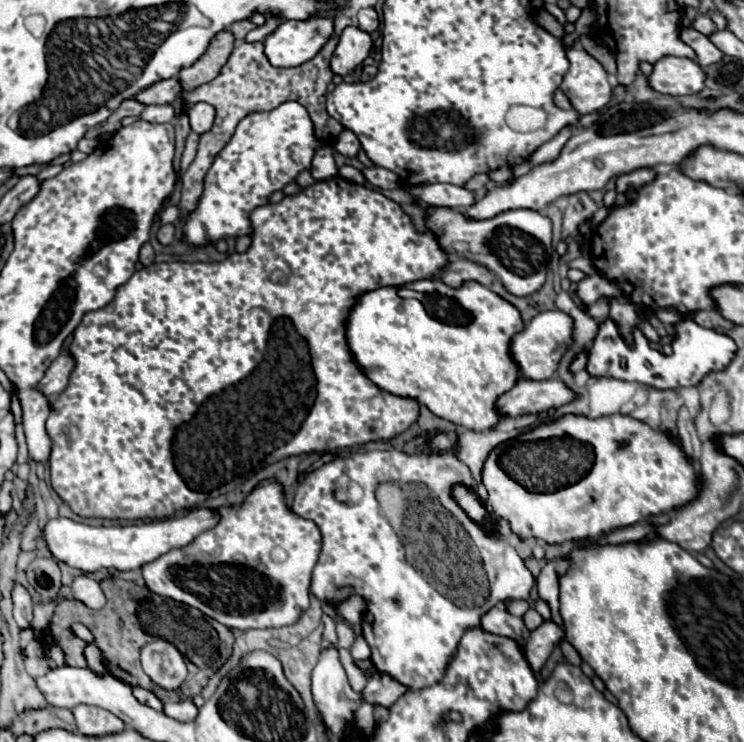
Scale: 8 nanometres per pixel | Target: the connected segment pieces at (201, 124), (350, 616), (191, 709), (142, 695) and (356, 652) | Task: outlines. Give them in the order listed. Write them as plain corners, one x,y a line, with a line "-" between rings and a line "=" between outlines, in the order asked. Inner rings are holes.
195,103
189,107
189,119
191,119
191,129
201,135
211,129
215,119
215,109
209,103
=
349,597
343,603
339,603
339,615
347,621
347,623
361,623
363,611
365,611
365,601
361,597
=
191,699
177,701
177,703
165,703
165,713
177,721
193,721
199,713
197,705
=
133,687
133,695
139,699
139,703
149,705
149,707
153,707
157,711
163,711
163,701
155,693
151,693
151,691
143,689
143,687
=
357,639
357,641
353,643
353,647
351,647
351,655
353,655
353,659
357,659
357,661
369,659
371,653
369,653
369,645
367,645
367,641
365,641
365,639

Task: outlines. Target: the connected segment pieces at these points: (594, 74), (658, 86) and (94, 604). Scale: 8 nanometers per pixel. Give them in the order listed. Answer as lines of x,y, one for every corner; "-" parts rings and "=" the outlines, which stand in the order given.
569,47
567,59
571,67
563,77
561,91
567,93
573,109
581,115
603,109
613,93
603,65
583,47
=
663,57
649,75
651,89
667,95
695,95
703,89
701,67
685,57
=
85,575
77,577
73,581
71,589
73,589
73,597
79,599
81,603
85,603
91,609
101,609
105,605
105,595
103,595
99,583
89,579
89,577
85,577

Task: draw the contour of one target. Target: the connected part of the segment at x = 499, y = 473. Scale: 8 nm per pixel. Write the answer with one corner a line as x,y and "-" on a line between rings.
563,415
561,419
557,419
553,423
539,425
535,429
531,429
531,431
527,431
527,433
511,439
511,441
505,441
505,443
497,445
493,449
493,453
489,453
489,457
485,459
483,473
481,473
481,485
487,491
487,497
485,499
481,499
479,493
473,487
467,487
467,485
453,485
453,489
451,489
453,499
467,513
467,517
471,521
475,521
477,525
481,525
487,533
493,533
493,531
497,531
499,519
501,519
501,521
505,521
505,523
511,525
511,533
515,533
517,537
521,537
521,539
535,537
535,539
543,539
545,543
551,543
551,545
563,545
563,543
571,543
571,541
601,537
603,533
609,533
609,531
613,531
617,527
627,527
627,525
633,525
637,521
643,521
649,515
659,515
663,511
671,511
671,509
683,507
685,503
693,501
697,497
697,491
699,491
697,489
695,471
693,471
691,463
681,455
679,445
671,443
669,437
651,431
645,423
641,423
637,419
631,419
631,417
625,417
625,415
609,415
609,417
599,417
599,419
589,419
589,417
583,417
583,415

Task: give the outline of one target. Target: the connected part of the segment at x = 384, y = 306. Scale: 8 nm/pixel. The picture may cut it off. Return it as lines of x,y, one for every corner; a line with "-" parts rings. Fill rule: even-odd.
419,279
419,281
409,283
407,289
417,291
421,297
417,297
417,299
401,299
401,297
397,295
397,289
395,289
395,287
379,287
379,289
361,293
361,295
355,299
355,303
353,303
353,307
351,307
349,315
347,315
347,327
345,327
345,337
347,337
349,351
351,351
353,357
357,359
361,371
363,371
379,389
383,389
383,391
387,391
387,393
391,393
391,395
397,395
397,397
411,397
411,399
415,399
417,403
429,407
429,411
435,413
437,417
443,417
443,419
447,419
447,421
451,421
451,423
455,423
455,425
459,425
459,427
465,427
465,429
471,429
471,431
487,431
487,429
491,429
493,425
497,425
497,423
501,421
501,417
499,417
497,411
495,411
495,399
497,399
501,393
509,391
509,389
517,383
517,365
515,365
515,363
511,361
511,357
509,357
509,341
511,341
511,337
513,337
515,333
519,333
519,331
523,329
523,321
521,321
519,311
517,311
511,303
507,303
505,299
501,299
499,295
495,295
491,289
483,287
483,285
477,283
477,281
465,281
461,287
449,287
449,285
445,285
443,281
439,281
439,279

